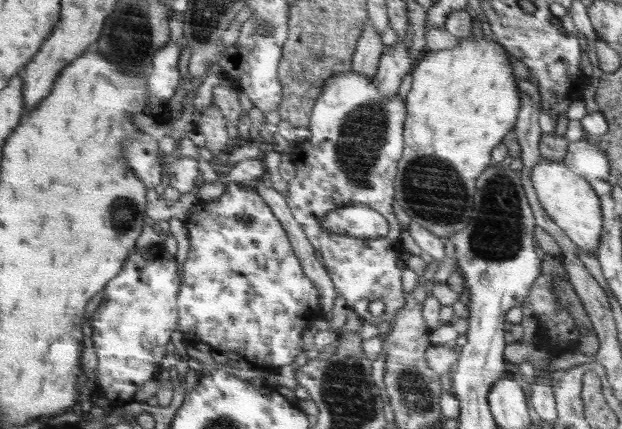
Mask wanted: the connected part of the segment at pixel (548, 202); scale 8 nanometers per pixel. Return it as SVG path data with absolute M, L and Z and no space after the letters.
M540 157L538 164L530 172L530 181L536 190L536 197L545 213L562 231L585 253L597 255L604 234L602 204L594 188L587 179L582 178L562 162L544 160Z

